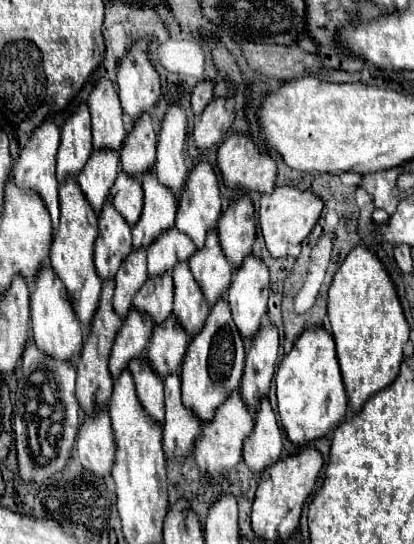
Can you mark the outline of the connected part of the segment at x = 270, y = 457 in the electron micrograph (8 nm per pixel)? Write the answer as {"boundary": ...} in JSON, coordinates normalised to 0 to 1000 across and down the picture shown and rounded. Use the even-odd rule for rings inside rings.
{"boundary":[[[645,728],[630,732],[630,743],[616,757],[616,783],[611,794],[587,813],[587,842],[616,871],[635,868],[635,860],[664,853],[679,838],[679,790],[655,750]]]}

